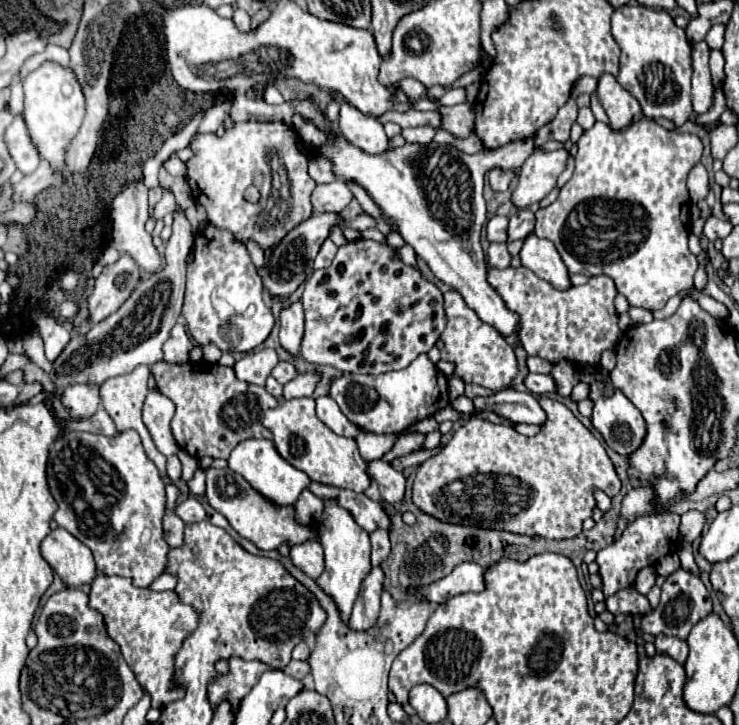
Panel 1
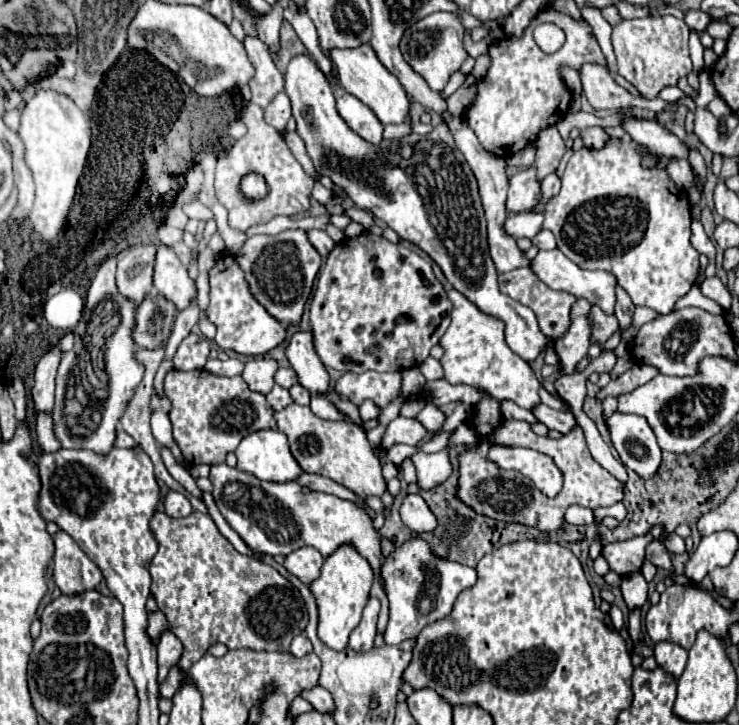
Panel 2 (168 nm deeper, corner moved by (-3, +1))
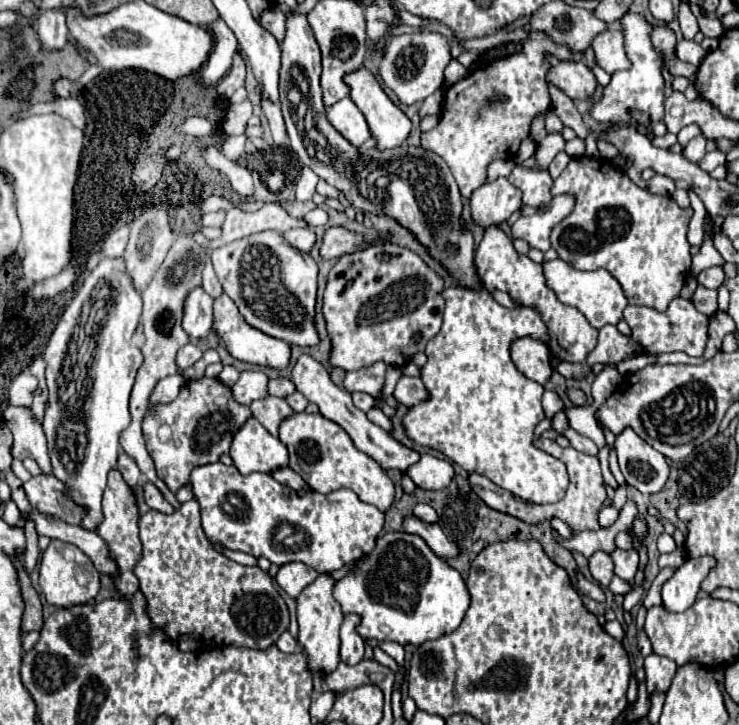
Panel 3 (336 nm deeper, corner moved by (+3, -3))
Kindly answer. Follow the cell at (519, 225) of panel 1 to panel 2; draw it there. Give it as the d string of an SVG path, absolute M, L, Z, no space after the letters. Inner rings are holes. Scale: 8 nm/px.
M554 171L554 173L550 173L550 175L542 181L542 201L540 201L540 205L536 207L536 211L542 211L542 213L544 213L546 201L548 201L552 195L556 195L558 189L560 189L560 177L558 177L556 171Z

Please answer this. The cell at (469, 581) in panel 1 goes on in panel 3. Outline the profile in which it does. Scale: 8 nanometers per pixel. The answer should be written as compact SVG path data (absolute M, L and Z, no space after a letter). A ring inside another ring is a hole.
M404 531L386 533L378 537L370 557L362 559L360 565L350 575L342 577L336 583L334 593L344 613L358 613L362 617L360 635L364 639L370 637L376 641L396 641L400 645L420 645L428 639L436 639L442 637L444 633L452 633L460 625L470 605L470 593L462 575L454 567L450 567L444 559L434 555L434 551L426 545L422 537Z

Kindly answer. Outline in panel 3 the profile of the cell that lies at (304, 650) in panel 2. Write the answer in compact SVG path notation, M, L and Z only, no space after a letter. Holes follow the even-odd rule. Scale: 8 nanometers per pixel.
M286 631L286 633L280 637L280 641L276 641L276 647L278 647L282 653L294 653L294 651L298 649L298 643L296 643L296 639Z

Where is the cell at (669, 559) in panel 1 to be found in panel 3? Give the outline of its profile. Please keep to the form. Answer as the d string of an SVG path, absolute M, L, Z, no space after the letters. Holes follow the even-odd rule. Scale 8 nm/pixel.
M712 555L688 557L686 563L676 569L676 573L662 585L662 603L668 611L684 611L694 605L700 591L700 583L716 567Z

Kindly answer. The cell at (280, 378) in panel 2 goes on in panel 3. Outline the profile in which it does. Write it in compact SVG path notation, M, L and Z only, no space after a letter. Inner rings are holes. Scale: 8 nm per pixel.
M284 377L270 379L270 383L268 383L268 393L270 395L276 395L276 397L288 397L294 391L296 391L294 389L294 383L290 379L284 379Z

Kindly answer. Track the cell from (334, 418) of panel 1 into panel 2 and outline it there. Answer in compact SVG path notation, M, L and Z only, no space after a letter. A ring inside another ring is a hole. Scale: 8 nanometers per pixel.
M312 397L312 403L310 403L310 409L314 415L322 417L322 419L330 419L330 421L336 421L336 419L344 419L344 415L324 397Z

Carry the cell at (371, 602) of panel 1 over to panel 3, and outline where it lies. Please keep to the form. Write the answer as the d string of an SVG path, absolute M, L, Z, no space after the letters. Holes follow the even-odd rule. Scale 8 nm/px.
M348 613L344 617L342 629L340 629L340 659L346 665L356 665L364 657L364 639L356 631L360 625L360 617L356 613Z

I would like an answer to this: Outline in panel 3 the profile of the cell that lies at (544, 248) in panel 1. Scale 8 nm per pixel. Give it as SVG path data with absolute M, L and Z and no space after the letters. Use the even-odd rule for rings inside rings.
M554 259L554 261L544 261L542 265L544 269L544 277L546 277L546 285L556 293L556 297L564 303L564 305L572 305L578 311L584 313L584 317L588 319L588 323L594 329L602 329L604 325L612 323L616 325L622 319L622 311L628 305L624 291L620 287L620 283L606 271L606 269L596 269L596 271L576 271L572 269L572 265L568 265L562 259Z

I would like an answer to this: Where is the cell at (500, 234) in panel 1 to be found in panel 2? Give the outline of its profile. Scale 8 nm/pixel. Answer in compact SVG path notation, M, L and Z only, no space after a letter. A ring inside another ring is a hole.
M528 211L528 213L516 213L512 217L506 219L506 233L512 235L514 239L520 237L534 237L538 235L544 227L542 227L544 215L538 211Z

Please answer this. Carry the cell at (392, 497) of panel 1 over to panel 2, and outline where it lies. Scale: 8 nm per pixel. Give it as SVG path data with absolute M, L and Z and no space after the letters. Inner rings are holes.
M406 495L400 507L400 517L414 533L432 533L438 525L434 513L420 495Z

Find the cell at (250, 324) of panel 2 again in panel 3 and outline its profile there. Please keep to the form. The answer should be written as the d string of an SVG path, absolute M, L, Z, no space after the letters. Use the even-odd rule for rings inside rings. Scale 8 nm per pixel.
M222 293L220 297L214 299L214 325L212 325L212 329L218 335L218 339L224 343L228 353L240 361L262 365L262 367L274 367L274 369L284 369L288 365L290 345L286 341L270 337L270 335L262 333L260 329L248 325L244 321L244 317L240 315L236 303L226 293Z

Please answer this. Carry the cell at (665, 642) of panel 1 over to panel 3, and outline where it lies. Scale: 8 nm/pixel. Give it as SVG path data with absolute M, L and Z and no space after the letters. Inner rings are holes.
M650 653L644 659L644 669L646 669L648 693L654 693L654 691L666 693L670 689L670 683L672 683L672 677L674 677L678 665L672 659L664 657L664 655Z

